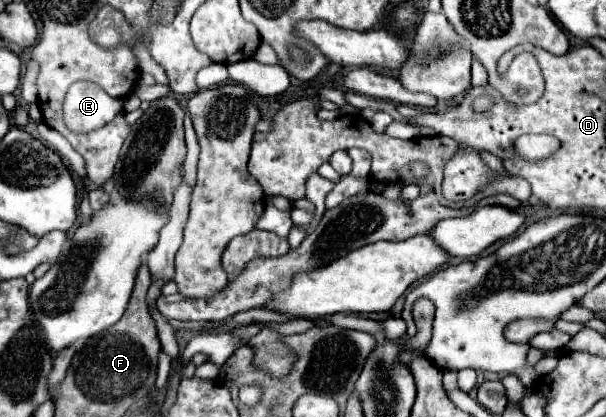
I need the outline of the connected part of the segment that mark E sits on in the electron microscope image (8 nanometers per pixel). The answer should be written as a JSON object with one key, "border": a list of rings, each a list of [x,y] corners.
{"border":[[[79,81],[70,86],[63,104],[63,120],[71,132],[87,134],[103,128],[117,114],[138,109],[141,100],[130,94],[127,100],[117,100],[95,83]]]}

